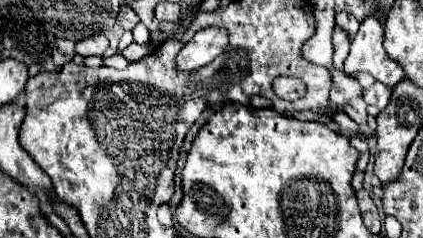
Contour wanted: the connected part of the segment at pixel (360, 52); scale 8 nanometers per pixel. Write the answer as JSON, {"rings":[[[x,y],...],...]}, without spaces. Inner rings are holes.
{"rings":[[[366,17],[350,45],[350,55],[344,61],[344,71],[348,75],[358,71],[368,71],[376,81],[394,87],[406,77],[402,65],[392,61],[384,49],[384,27],[380,19]]]}

